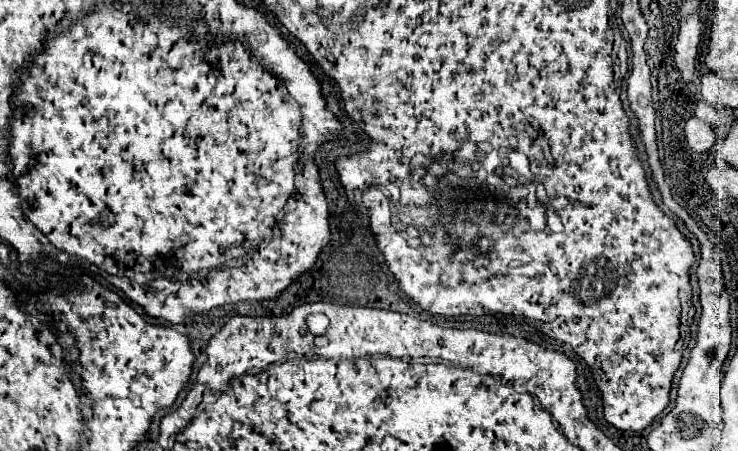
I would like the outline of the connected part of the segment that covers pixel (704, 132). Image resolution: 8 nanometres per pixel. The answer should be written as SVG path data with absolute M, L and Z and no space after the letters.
M691 117L685 125L685 141L695 153L709 151L713 147L713 129L709 127L709 123Z

